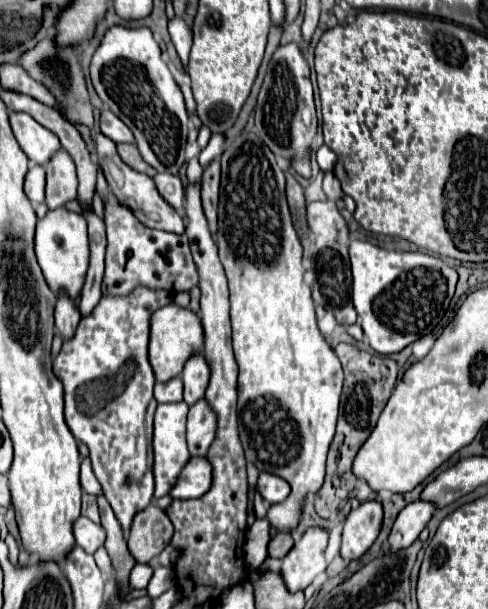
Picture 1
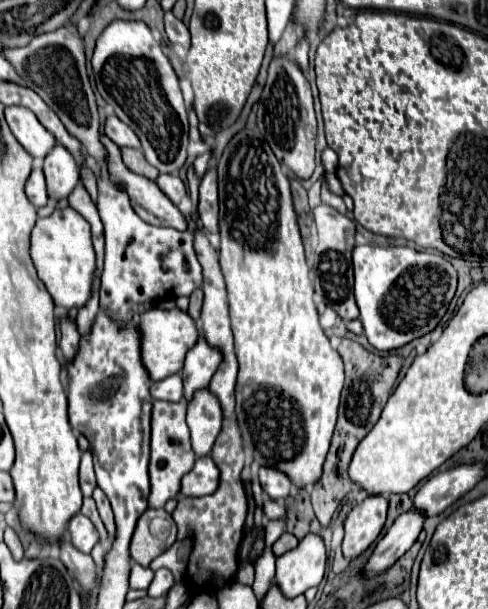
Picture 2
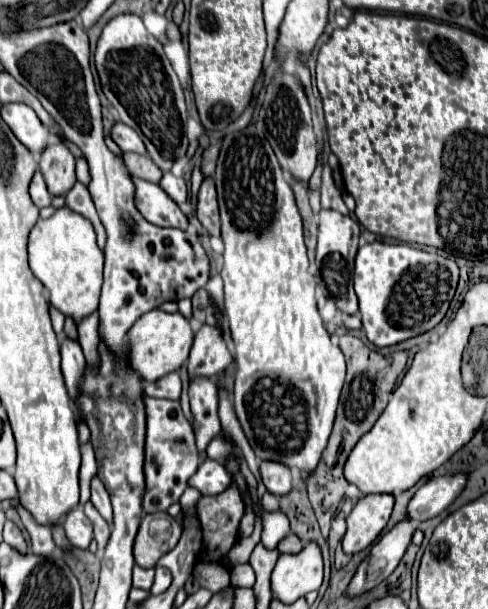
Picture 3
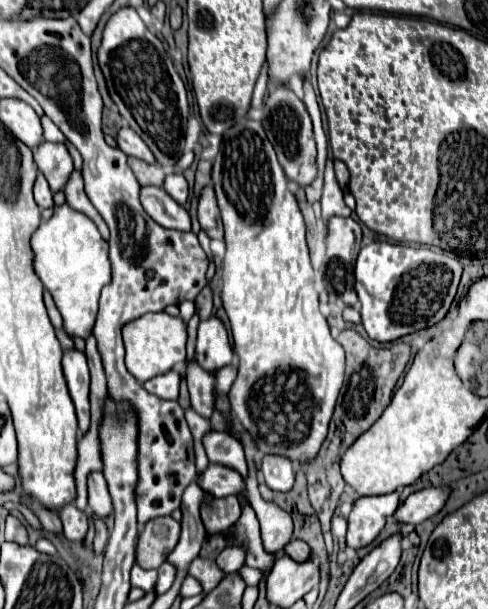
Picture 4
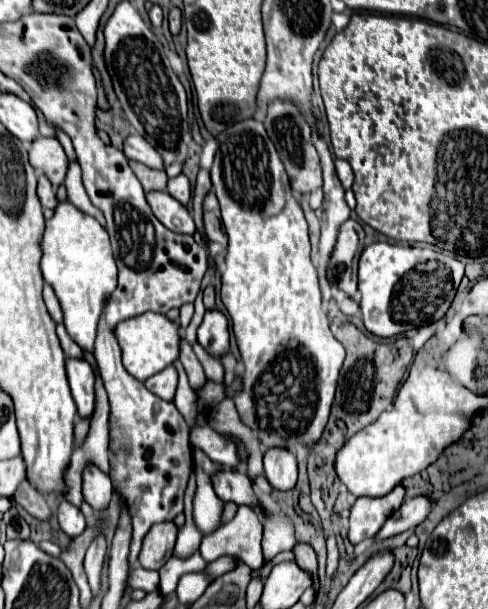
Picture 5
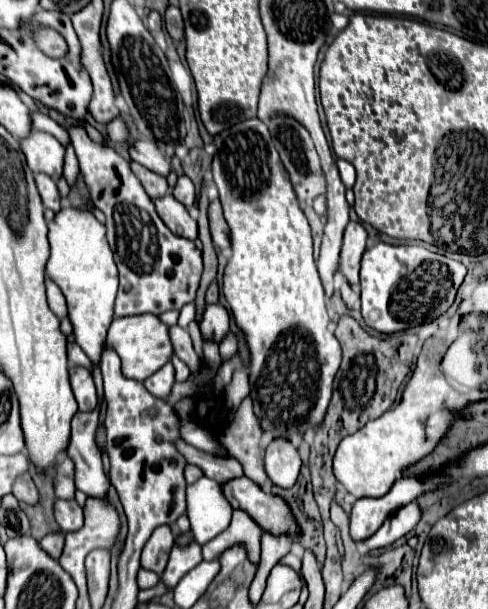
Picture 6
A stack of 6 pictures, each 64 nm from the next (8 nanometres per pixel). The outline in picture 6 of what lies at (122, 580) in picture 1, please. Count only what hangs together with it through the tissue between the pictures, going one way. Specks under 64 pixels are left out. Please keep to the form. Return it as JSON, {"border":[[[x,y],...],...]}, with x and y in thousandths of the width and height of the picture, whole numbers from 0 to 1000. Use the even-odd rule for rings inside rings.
{"border":[[[191,601],[191,624],[203,652],[201,667],[193,672],[193,677],[156,677],[152,680],[152,686],[148,686],[148,713],[143,713],[135,749],[152,759],[156,801],[168,805],[176,814],[213,814],[213,808],[221,808],[221,801],[225,801],[225,791],[221,791],[221,785],[213,785],[205,739],[201,739],[201,729],[197,729],[197,703],[201,703],[203,695],[205,660],[213,652],[209,614],[199,601]]]}

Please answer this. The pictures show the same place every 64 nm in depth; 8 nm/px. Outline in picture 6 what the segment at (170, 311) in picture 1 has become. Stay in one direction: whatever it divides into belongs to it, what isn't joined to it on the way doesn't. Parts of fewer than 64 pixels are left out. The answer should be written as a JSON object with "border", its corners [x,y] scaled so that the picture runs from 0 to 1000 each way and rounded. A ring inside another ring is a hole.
{"border":[[[311,516],[234,522],[234,529],[230,529],[225,542],[221,542],[217,571],[238,575],[238,581],[250,591],[250,614],[279,624],[279,627],[295,627],[324,604],[332,604],[344,594],[344,588],[352,585],[344,535],[336,535],[324,525],[324,519],[311,519]]]}

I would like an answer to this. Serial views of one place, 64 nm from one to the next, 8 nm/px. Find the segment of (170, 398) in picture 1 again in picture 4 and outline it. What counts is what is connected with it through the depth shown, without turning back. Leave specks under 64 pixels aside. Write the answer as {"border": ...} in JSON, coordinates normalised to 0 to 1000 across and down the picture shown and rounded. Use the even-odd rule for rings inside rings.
{"border":[[[348,608],[340,614],[328,614],[303,627],[295,627],[295,637],[336,657],[361,657],[365,654],[365,634],[369,634],[369,614],[361,608]]]}

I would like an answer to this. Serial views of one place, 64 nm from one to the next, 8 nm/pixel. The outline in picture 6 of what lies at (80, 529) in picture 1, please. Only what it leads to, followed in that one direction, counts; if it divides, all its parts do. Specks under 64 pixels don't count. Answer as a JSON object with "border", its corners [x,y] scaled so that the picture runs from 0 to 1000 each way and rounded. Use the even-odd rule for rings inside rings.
{"border":[[[111,821],[111,851],[127,874],[152,874],[172,860],[168,834],[160,831],[156,821]]]}

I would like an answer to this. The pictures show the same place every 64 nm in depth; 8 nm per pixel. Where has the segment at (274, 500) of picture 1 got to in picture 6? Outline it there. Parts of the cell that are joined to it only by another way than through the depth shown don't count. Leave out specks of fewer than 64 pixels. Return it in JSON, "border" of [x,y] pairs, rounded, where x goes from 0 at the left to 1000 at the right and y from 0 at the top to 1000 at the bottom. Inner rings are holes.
{"border":[[[566,719],[545,736],[541,765],[566,798],[598,801],[598,795],[611,785],[619,755],[615,755],[611,739],[590,719]]]}

